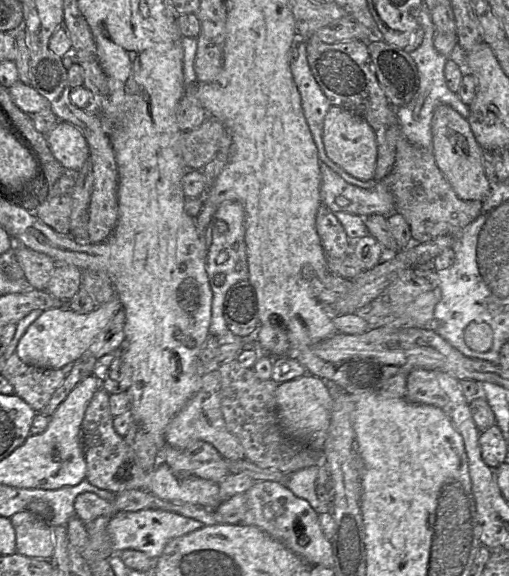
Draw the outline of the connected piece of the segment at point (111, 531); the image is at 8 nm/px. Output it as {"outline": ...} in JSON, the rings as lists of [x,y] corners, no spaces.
{"outline":[[[143,509],[136,512],[119,512],[108,524],[107,532],[112,541],[113,554],[131,549],[145,553],[151,559],[157,559],[165,546],[174,538],[184,536],[203,527],[203,523],[174,512]]]}

